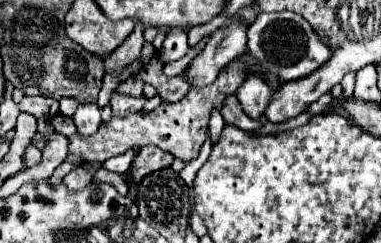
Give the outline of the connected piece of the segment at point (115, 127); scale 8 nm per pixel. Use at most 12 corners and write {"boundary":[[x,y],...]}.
{"boundary":[[243,57],[203,89],[67,139],[87,163],[157,145],[191,161],[213,107],[247,77]]}

